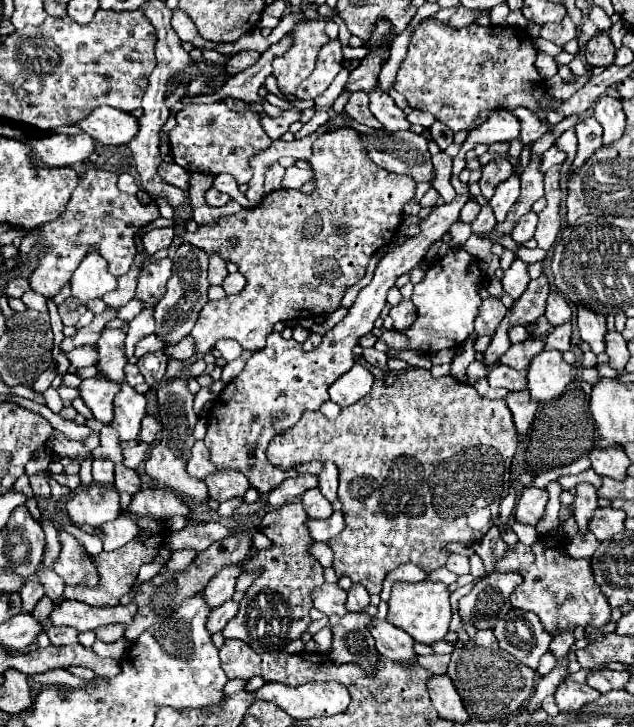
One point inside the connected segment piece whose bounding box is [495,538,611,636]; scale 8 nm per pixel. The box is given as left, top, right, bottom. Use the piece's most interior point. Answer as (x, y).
(561, 591)

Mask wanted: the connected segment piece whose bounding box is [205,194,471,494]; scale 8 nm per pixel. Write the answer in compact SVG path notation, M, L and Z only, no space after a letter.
M461 194L455 196L455 200L449 204L435 206L431 214L419 224L421 232L417 236L407 238L401 244L391 242L385 256L377 264L377 270L369 286L365 286L359 292L355 304L349 308L349 314L333 330L323 334L323 340L317 348L305 352L301 344L295 342L293 338L283 340L279 332L273 332L267 338L267 346L263 350L253 352L241 374L233 378L229 384L225 384L207 418L205 446L209 448L211 462L215 466L223 470L227 468L243 472L249 484L259 494L267 494L275 490L285 478L301 474L301 468L297 468L297 472L285 472L267 462L265 450L271 438L295 426L295 422L299 422L303 412L319 410L319 406L329 400L327 394L329 386L339 376L349 372L351 366L355 364L353 346L361 336L373 330L373 322L379 318L383 306L387 304L389 288L395 286L395 280L401 274L411 272L425 258L431 244L435 244L437 240L443 238L443 234L447 234L449 226L459 220L459 212L467 200L471 200L471 194Z

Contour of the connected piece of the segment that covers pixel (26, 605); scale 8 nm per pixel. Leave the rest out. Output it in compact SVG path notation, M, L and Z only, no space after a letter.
M37 576L27 578L27 584L25 584L23 592L21 592L21 598L23 598L21 612L31 612L37 606L37 602L43 598L43 586L39 584Z

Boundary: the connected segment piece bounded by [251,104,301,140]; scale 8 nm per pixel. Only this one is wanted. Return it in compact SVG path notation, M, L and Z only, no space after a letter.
M251 104L251 110L257 110L257 112L263 114L263 116L261 116L261 126L263 126L263 130L265 130L273 140L277 140L279 136L283 136L293 122L299 122L299 120L301 120L301 112L299 112L299 110L285 110L285 112L281 112L281 116L277 116L277 118L271 118L269 114L265 114L265 110L263 110L261 104Z

